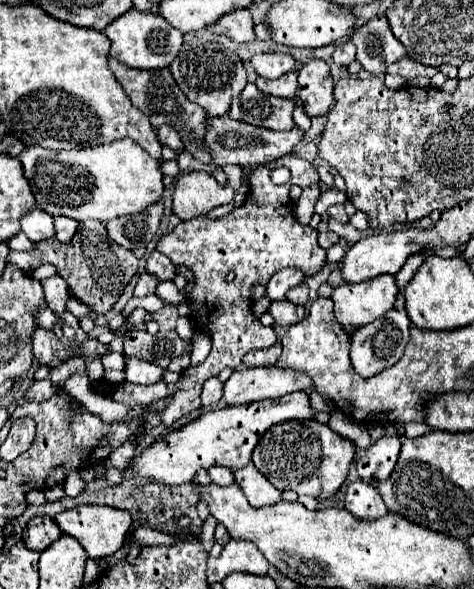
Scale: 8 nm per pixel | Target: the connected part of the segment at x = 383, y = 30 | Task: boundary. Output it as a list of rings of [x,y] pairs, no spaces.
[[[372,16],[352,34],[352,44],[358,48],[356,60],[370,74],[384,76],[386,68],[406,56],[404,46],[394,38],[386,16]]]

